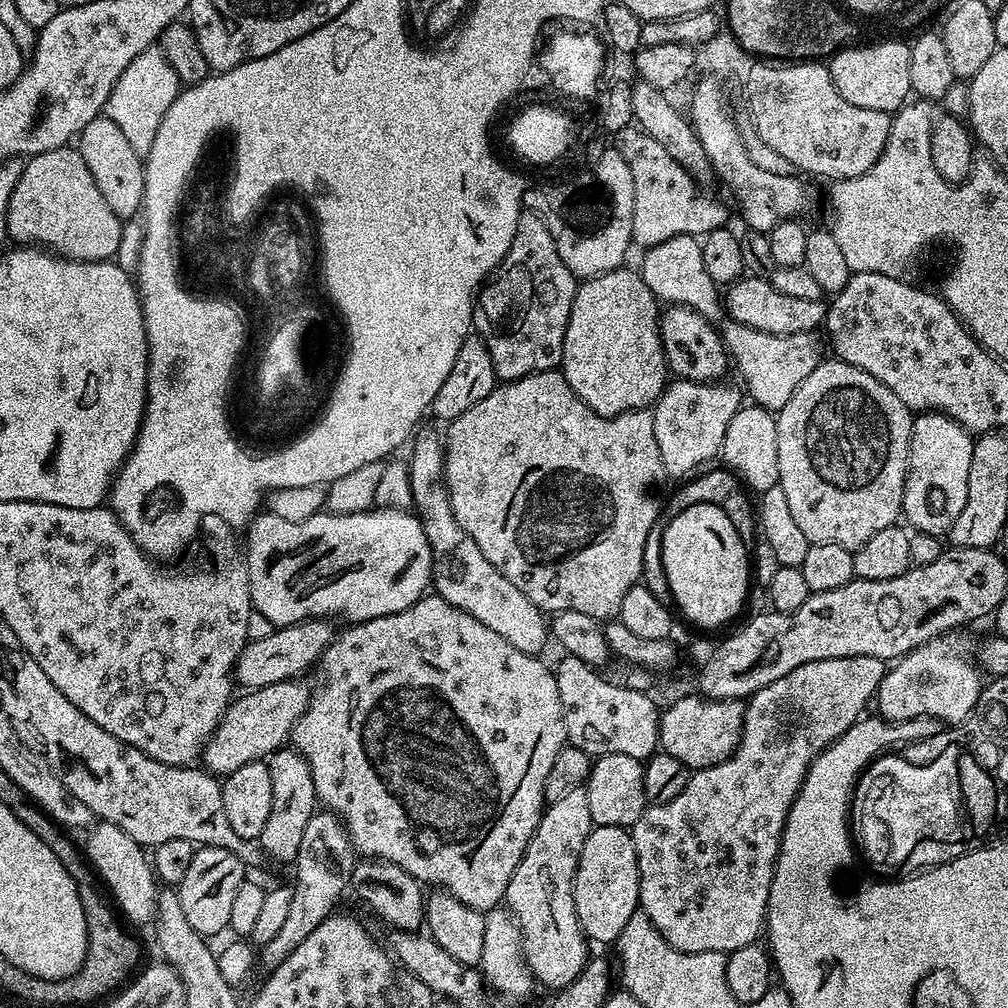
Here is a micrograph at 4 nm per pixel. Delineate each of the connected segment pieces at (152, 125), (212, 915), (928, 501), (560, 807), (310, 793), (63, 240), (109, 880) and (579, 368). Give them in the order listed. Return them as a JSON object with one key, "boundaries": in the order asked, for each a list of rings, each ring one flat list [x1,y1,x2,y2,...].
{"boundaries":[[[149,50,138,54,126,66,118,82,114,82,102,112,122,130,122,134,126,134,130,146,134,146,143,158,148,155,154,134,181,88,182,83,167,58,159,51]],[[197,847,190,862,190,870,186,870,186,878,182,878,182,882,178,885,178,895,188,922,200,936,212,938,229,927,234,898,246,880,244,872,246,872,245,864,230,850]],[[921,412,912,421,912,441,908,451,908,473,904,487,903,519,909,520,917,532,943,537,966,506,966,490,970,482,970,458,973,437,958,422,940,412]],[[586,787,563,793,562,798,549,803,504,892,503,903,520,929,524,961,533,977,551,990,574,982,590,959,590,944,580,929,572,888,576,885,576,867,582,846,586,846,586,838,593,827]],[[288,746,273,752,267,757,266,763,270,770,272,805,270,818,266,818,266,826,262,826,258,843,264,849,265,857,273,856,276,860,292,862,298,854,306,824,318,812,314,778,310,774,310,766,300,757,300,753]],[[65,146,31,156,25,161,21,176,24,180,18,180,11,192,14,200,9,200,9,206,12,210,7,210,6,233,13,243,20,246,39,246,76,260,95,262,115,257,112,255,120,248,124,224,120,217,110,210,106,200,98,192,79,149]],[[104,821,95,823,86,835,85,857,103,885,105,882,110,888,119,911,134,922,149,923,155,917,158,882,143,845,130,838,120,827]],[[621,266,601,276,589,276,577,287,572,313,564,335,562,371,566,382,599,416,617,416,635,408,655,405,670,380,668,359,664,356,664,336,660,332,660,308,656,296,646,286,639,271]]]}

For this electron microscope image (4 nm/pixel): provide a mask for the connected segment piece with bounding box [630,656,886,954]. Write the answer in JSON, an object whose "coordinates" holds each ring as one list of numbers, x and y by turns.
{"coordinates":[[850,656,848,658,830,658,820,661,806,662,796,669,790,670,782,678,778,678,769,685,762,687,753,696,749,697,745,705,744,729,740,735,740,745,728,759,721,764,715,764,709,768,695,769,689,775,686,786,678,798,674,798,665,804,654,804,645,807,638,822,631,825,632,841,634,842,634,854,638,854,638,874,640,875,640,908,648,915,652,924,674,946,683,952,723,952,725,954,738,950,747,944,757,943,762,929,766,924,768,910,768,895,770,894,770,882,774,878,776,859,780,857,780,839,784,833,784,824,788,820,788,811,802,786,805,774,809,766,825,751,835,745,852,724,861,717,861,712,868,701,875,697,880,689,880,683,886,671,885,661,876,657]]}

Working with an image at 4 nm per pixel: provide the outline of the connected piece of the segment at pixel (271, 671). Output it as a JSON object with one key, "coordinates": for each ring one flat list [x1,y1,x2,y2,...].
{"coordinates":[[317,618,298,624,290,624,275,629,258,640,251,639,245,645,241,656,236,660,234,669,235,681,246,690,265,688,277,684,278,681,293,679,310,664,315,665,319,656,325,651,334,638,334,631,327,621]]}

